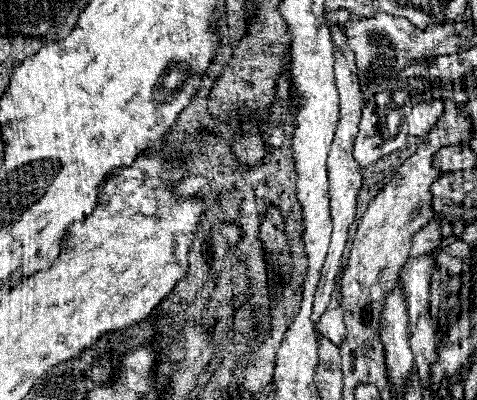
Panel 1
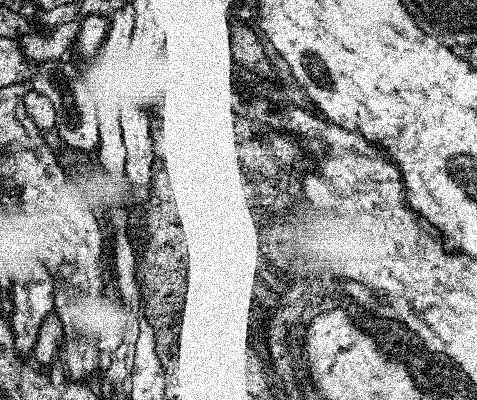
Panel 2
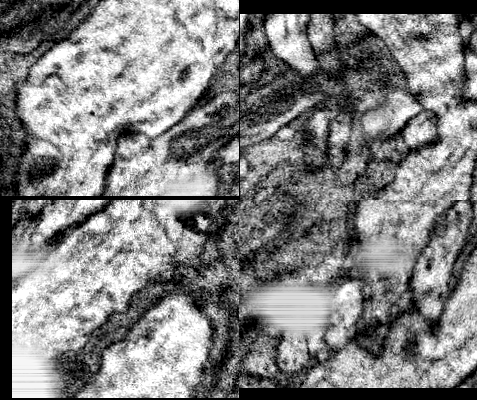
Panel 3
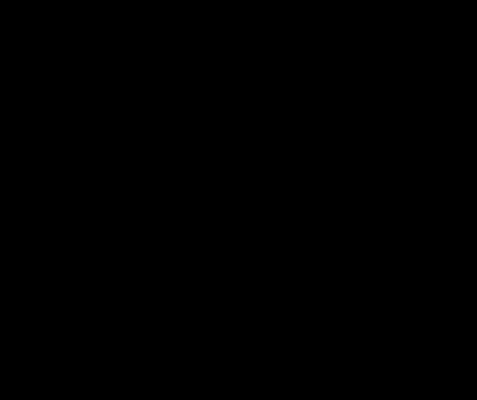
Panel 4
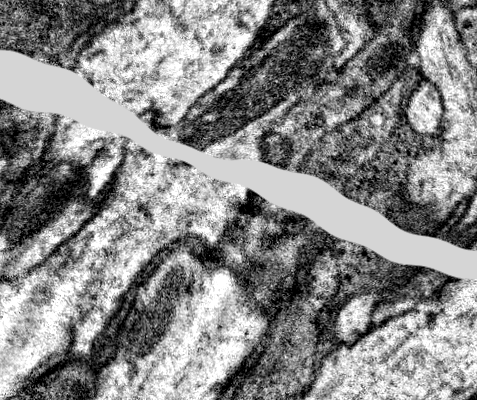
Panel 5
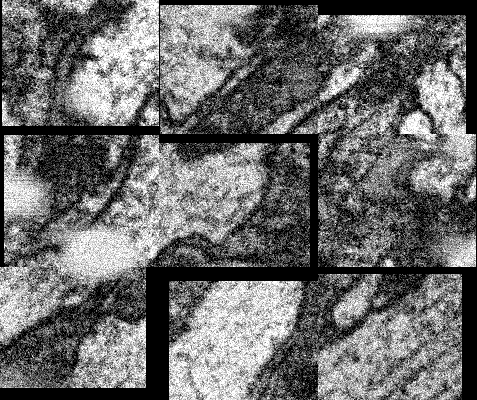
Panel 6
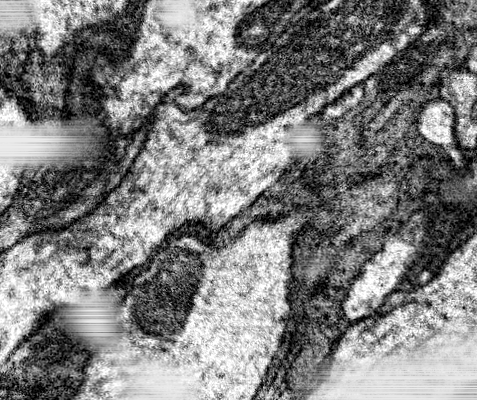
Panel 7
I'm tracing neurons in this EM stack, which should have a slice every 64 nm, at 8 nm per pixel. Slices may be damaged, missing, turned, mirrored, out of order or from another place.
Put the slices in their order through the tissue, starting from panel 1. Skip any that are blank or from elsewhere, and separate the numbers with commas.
1, 2, 3, 5, 6, 7

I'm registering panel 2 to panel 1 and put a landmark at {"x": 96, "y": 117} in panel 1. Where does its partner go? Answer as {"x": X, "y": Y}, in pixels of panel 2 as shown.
{"x": 403, "y": 110}

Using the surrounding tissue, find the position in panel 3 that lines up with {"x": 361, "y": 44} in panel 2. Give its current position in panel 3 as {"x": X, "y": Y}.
{"x": 133, "y": 53}

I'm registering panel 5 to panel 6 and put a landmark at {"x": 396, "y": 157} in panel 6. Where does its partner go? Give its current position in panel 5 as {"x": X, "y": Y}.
{"x": 403, "y": 153}

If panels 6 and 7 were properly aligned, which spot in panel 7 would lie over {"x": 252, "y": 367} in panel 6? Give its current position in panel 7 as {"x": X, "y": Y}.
{"x": 253, "y": 362}

